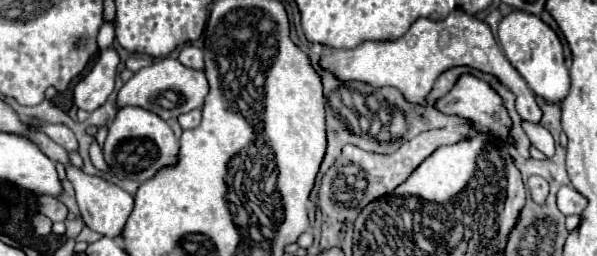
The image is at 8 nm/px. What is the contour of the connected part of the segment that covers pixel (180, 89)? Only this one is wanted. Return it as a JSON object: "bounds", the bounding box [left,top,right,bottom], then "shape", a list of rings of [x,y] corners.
{"bounds":[116,57,208,121],"shape":[[[164,57],[156,63],[140,69],[138,73],[134,73],[134,77],[130,81],[126,81],[122,85],[122,89],[118,91],[118,97],[116,97],[116,109],[132,105],[132,107],[152,111],[152,113],[160,115],[164,121],[168,121],[172,117],[178,117],[182,113],[202,107],[206,93],[208,93],[208,81],[206,81],[204,71],[188,69],[176,59]]]}

